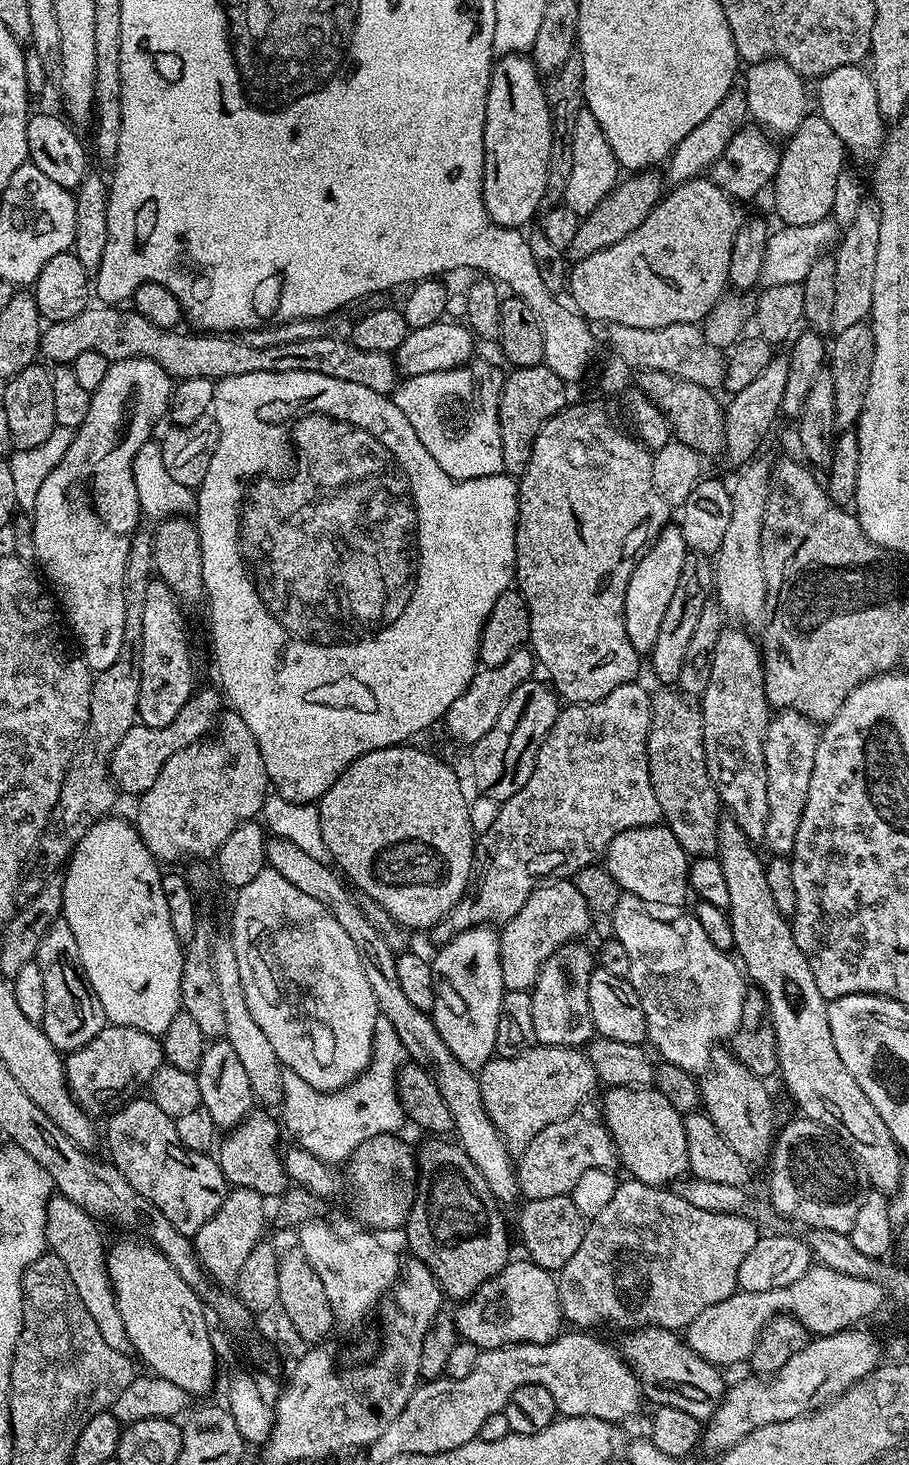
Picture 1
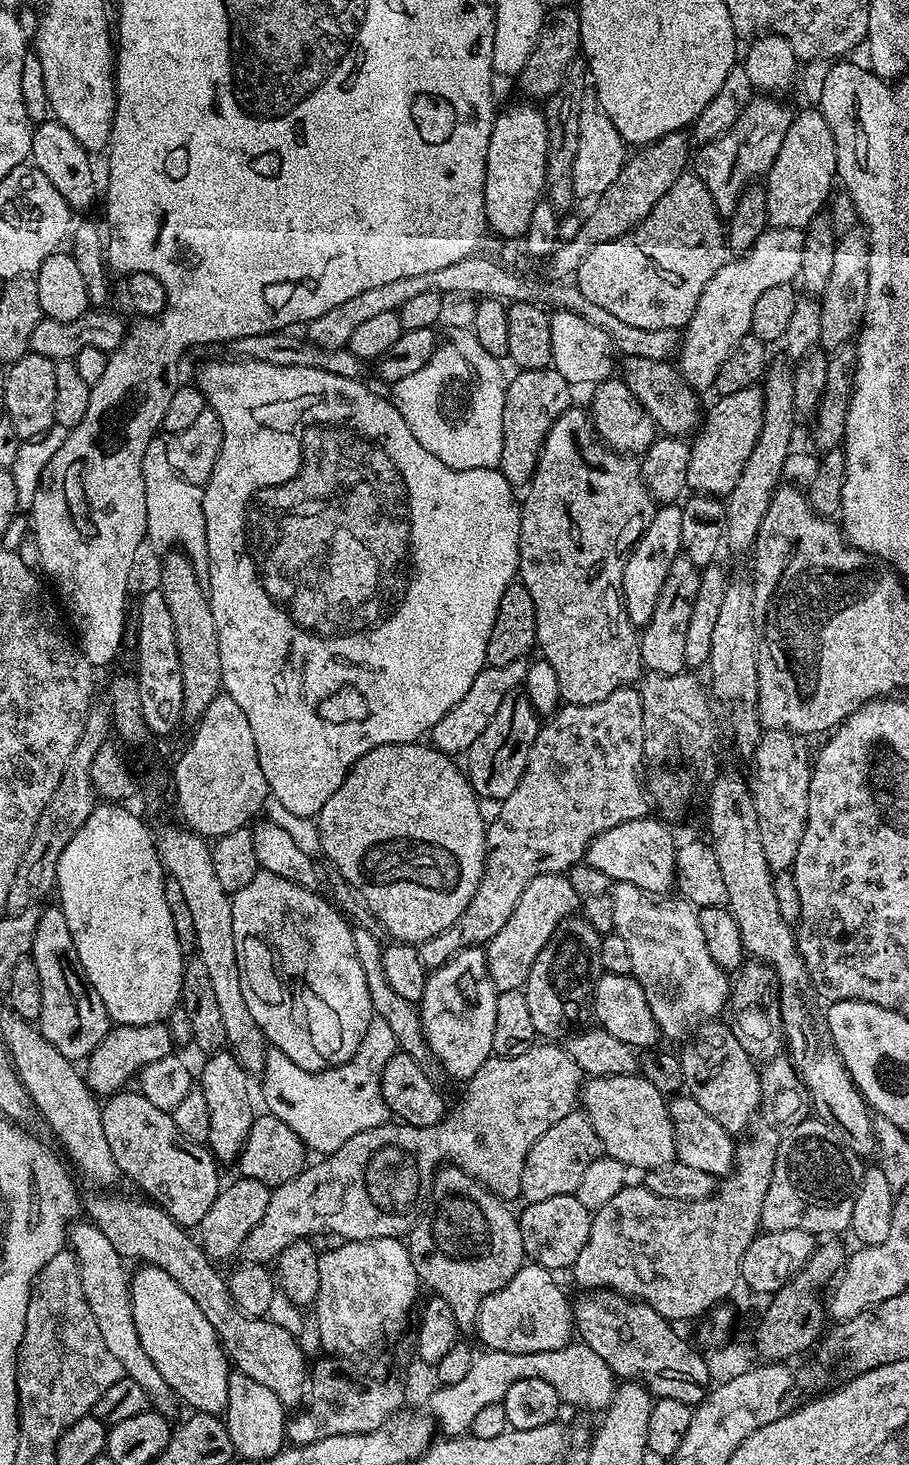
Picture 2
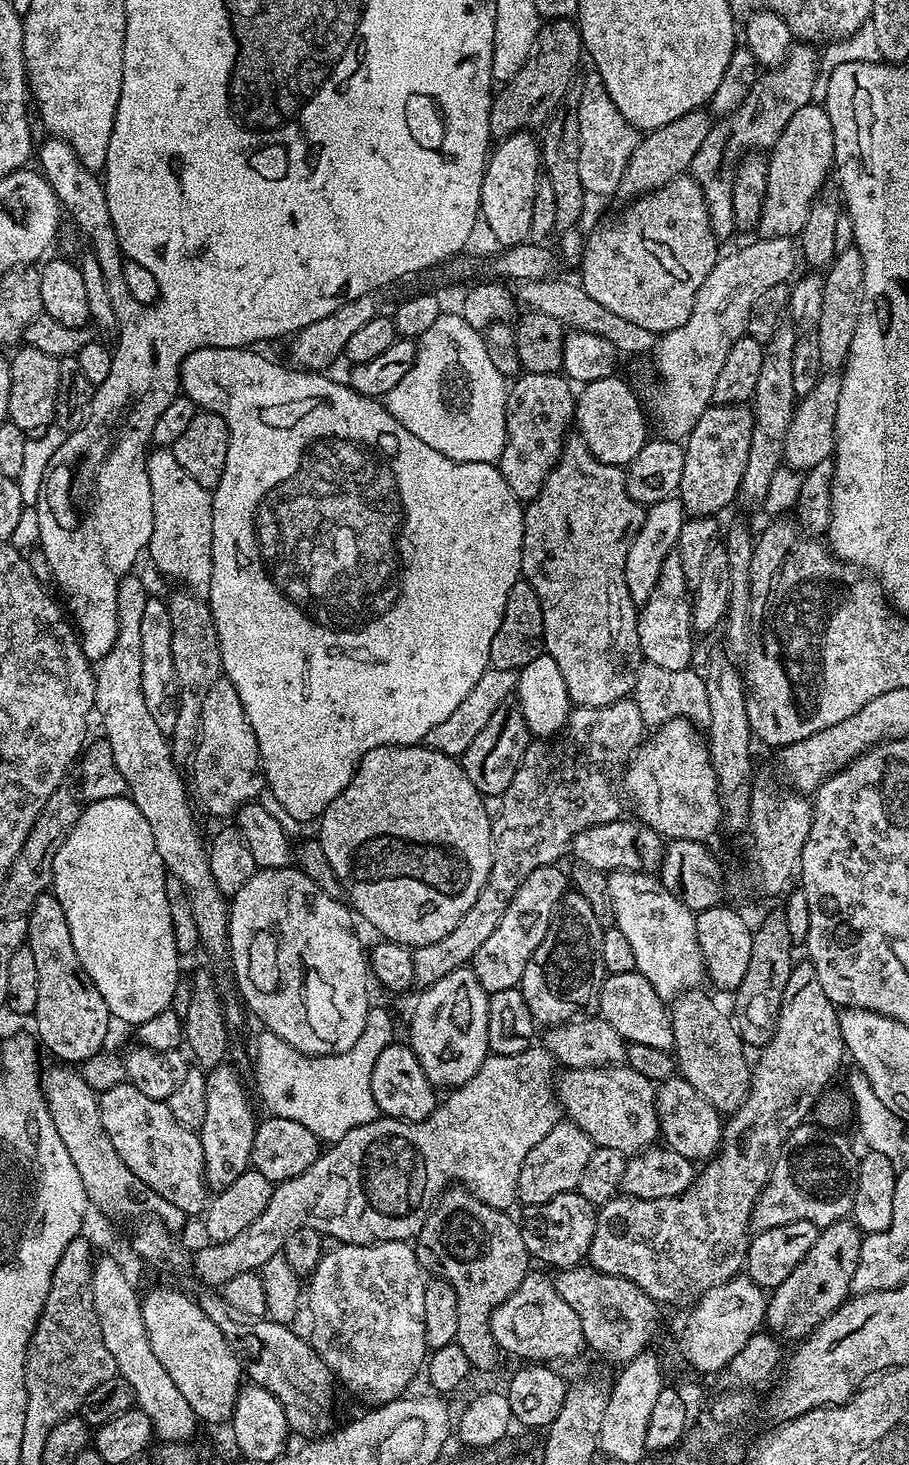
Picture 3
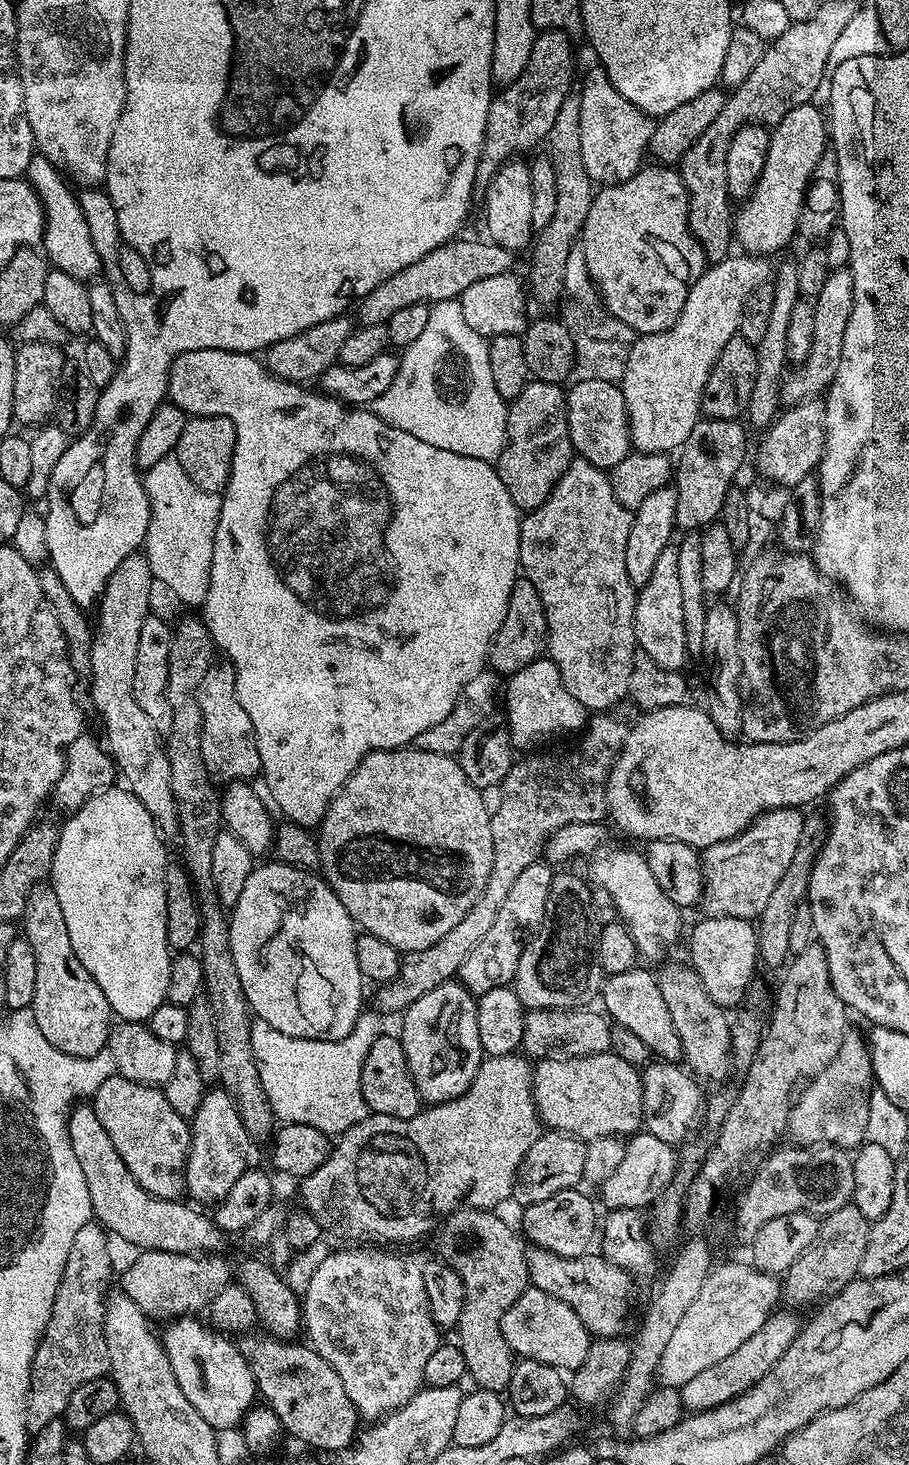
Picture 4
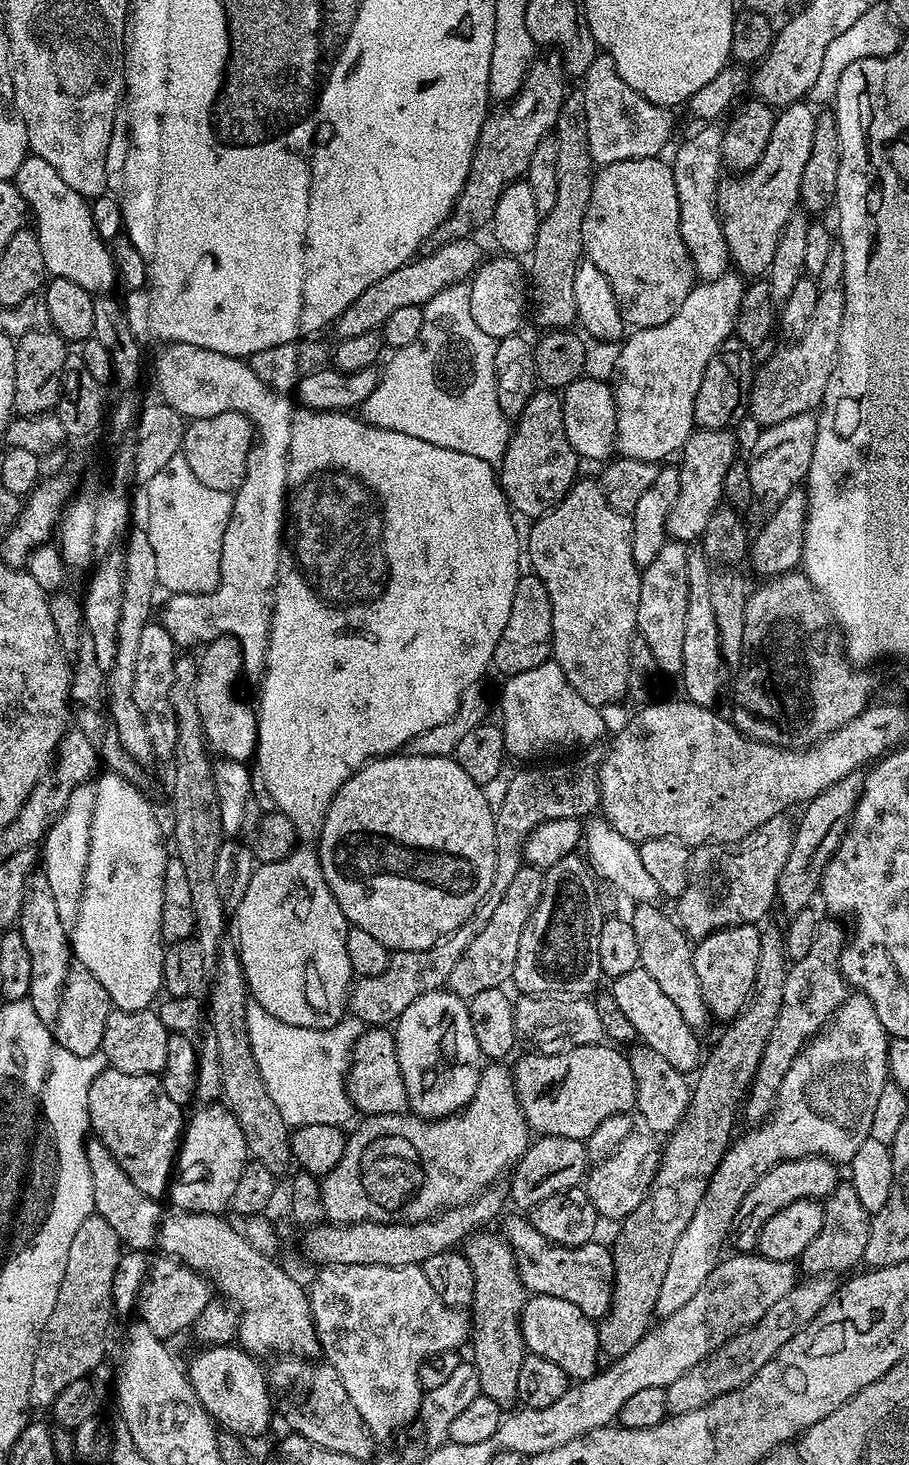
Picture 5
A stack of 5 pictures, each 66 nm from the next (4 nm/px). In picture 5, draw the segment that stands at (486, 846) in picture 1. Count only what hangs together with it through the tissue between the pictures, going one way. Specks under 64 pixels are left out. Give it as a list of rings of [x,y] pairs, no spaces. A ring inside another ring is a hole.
[[[595,759],[593,761],[580,760],[577,764],[552,764],[549,768],[528,768],[525,772],[518,773],[516,777],[513,775],[509,779],[509,786],[507,787],[506,798],[503,799],[502,808],[494,813],[496,818],[496,865],[494,866],[492,885],[488,893],[484,895],[483,902],[476,907],[471,918],[463,926],[455,928],[439,944],[430,946],[426,950],[393,951],[386,970],[382,970],[382,974],[359,977],[348,993],[347,1011],[359,1018],[365,1026],[392,1026],[406,1010],[406,1006],[410,1006],[410,1002],[422,998],[422,994],[427,992],[441,991],[448,983],[450,970],[454,970],[458,958],[462,958],[462,954],[466,952],[466,946],[470,946],[470,942],[474,942],[474,938],[478,938],[482,926],[486,926],[486,922],[490,922],[490,914],[494,914],[495,907],[502,900],[502,894],[506,892],[506,886],[510,886],[514,874],[518,874],[518,870],[522,866],[522,853],[528,835],[542,822],[557,820],[558,818],[580,820],[593,815],[599,809],[599,806],[600,774]]]

